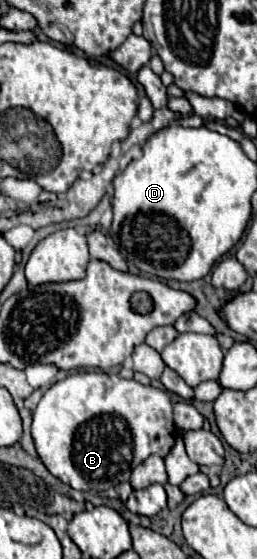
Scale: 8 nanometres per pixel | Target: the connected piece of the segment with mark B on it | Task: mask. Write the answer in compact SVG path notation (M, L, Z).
M78 372L56 382L38 402L32 422L32 438L44 466L64 484L76 490L104 492L130 478L130 472L150 454L166 456L176 442L170 396L154 386L142 386L136 380L104 372Z

